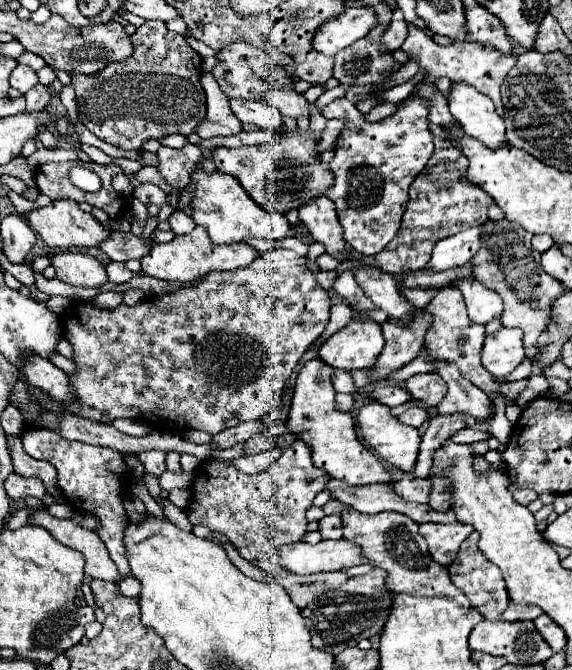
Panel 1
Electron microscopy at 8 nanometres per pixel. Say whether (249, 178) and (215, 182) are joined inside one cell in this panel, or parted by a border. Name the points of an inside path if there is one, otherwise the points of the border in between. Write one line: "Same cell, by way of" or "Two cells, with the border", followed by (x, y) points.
Two cells, with the border (217, 170), (236, 177), (256, 205), (263, 207), (267, 212), (285, 215)

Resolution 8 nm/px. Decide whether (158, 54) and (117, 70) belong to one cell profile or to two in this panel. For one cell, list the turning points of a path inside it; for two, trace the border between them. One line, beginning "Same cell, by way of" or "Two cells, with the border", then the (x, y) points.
Same cell, by way of (132, 67)

